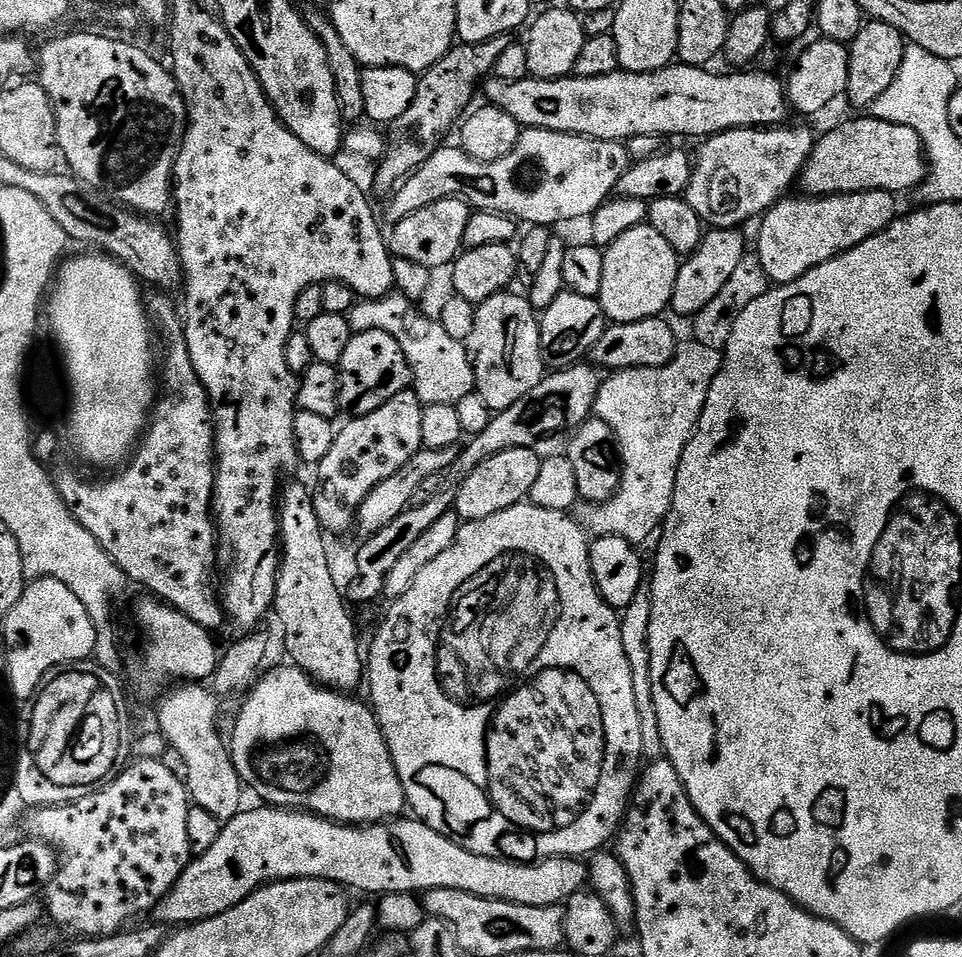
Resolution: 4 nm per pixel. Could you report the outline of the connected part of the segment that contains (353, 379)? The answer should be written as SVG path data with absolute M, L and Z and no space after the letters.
M382 330L357 332L350 338L338 365L340 374L340 407L353 417L365 416L378 410L390 398L405 391L413 379L412 370L402 346Z

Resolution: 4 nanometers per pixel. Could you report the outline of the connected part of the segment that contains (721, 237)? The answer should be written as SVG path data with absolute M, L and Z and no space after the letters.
M713 228L705 231L704 241L694 250L692 255L681 263L678 278L674 282L671 311L676 311L680 316L693 318L706 306L714 301L722 291L722 286L733 276L738 262L742 261L746 253L744 247L743 231L735 228Z

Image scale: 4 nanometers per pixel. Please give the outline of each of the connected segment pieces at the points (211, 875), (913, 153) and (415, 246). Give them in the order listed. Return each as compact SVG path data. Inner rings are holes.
M259 806L260 808L252 808L242 810L234 819L227 821L221 827L218 834L218 842L214 842L214 846L210 846L210 850L206 850L206 854L195 857L188 861L188 864L182 870L182 874L178 878L178 882L174 882L174 886L170 891L161 898L159 902L152 908L150 913L151 919L161 926L187 926L197 924L203 920L210 918L218 918L218 914L226 914L226 910L230 910L234 906L238 906L238 902L242 902L250 894L254 894L263 885L272 884L276 880L301 880L302 878L318 878L319 880L332 880L335 884L344 885L345 889L353 890L357 888L360 892L380 892L379 894L387 894L390 892L411 892L413 894L423 894L434 890L435 888L449 888L450 890L462 890L469 892L475 896L481 896L487 900L505 900L506 902L514 902L522 906L560 906L574 895L581 891L589 883L588 870L589 865L583 859L573 858L570 856L550 856L541 859L539 862L513 862L510 860L495 860L489 856L479 856L470 850L466 850L462 846L455 844L450 838L446 838L442 834L438 834L438 830L434 830L430 826L423 824L421 820L415 818L397 818L395 820L386 820L379 824L365 824L363 826L353 826L350 824L340 824L336 820L327 820L324 816L316 816L312 812L302 812L291 808L277 808L275 806Z
M875 118L848 120L829 130L816 141L800 174L799 183L809 197L841 196L847 192L911 193L926 175L924 143L910 130Z
M443 200L434 202L406 218L402 222L391 225L387 237L388 251L398 260L418 262L418 266L426 266L433 270L451 265L464 248L466 222L470 222L473 209L464 200Z

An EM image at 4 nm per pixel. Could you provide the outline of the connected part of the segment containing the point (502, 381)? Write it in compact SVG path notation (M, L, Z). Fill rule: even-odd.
M505 290L480 303L474 318L474 334L466 342L476 375L476 391L493 414L514 406L518 398L526 398L546 375L537 309L523 295L514 293Z

